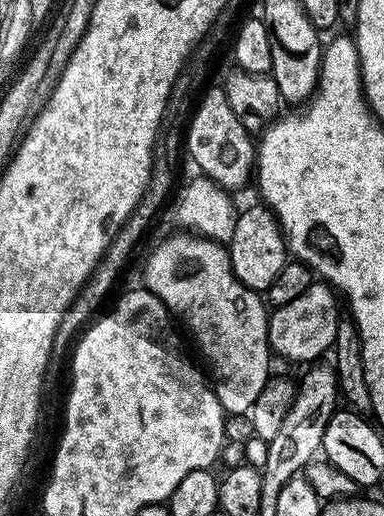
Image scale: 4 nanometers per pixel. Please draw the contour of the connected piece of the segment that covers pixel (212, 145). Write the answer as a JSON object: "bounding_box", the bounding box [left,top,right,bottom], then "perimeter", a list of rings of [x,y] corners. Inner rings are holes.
{"bounding_box":[185,87,257,191],"perimeter":[[[215,87],[207,94],[198,98],[189,124],[185,129],[185,149],[191,152],[195,165],[202,176],[215,182],[220,189],[234,191],[239,189],[247,180],[252,180],[257,169],[257,145],[252,134],[233,115],[229,107],[229,99],[225,99],[222,88]],[[191,125],[191,126],[190,126]]]}

